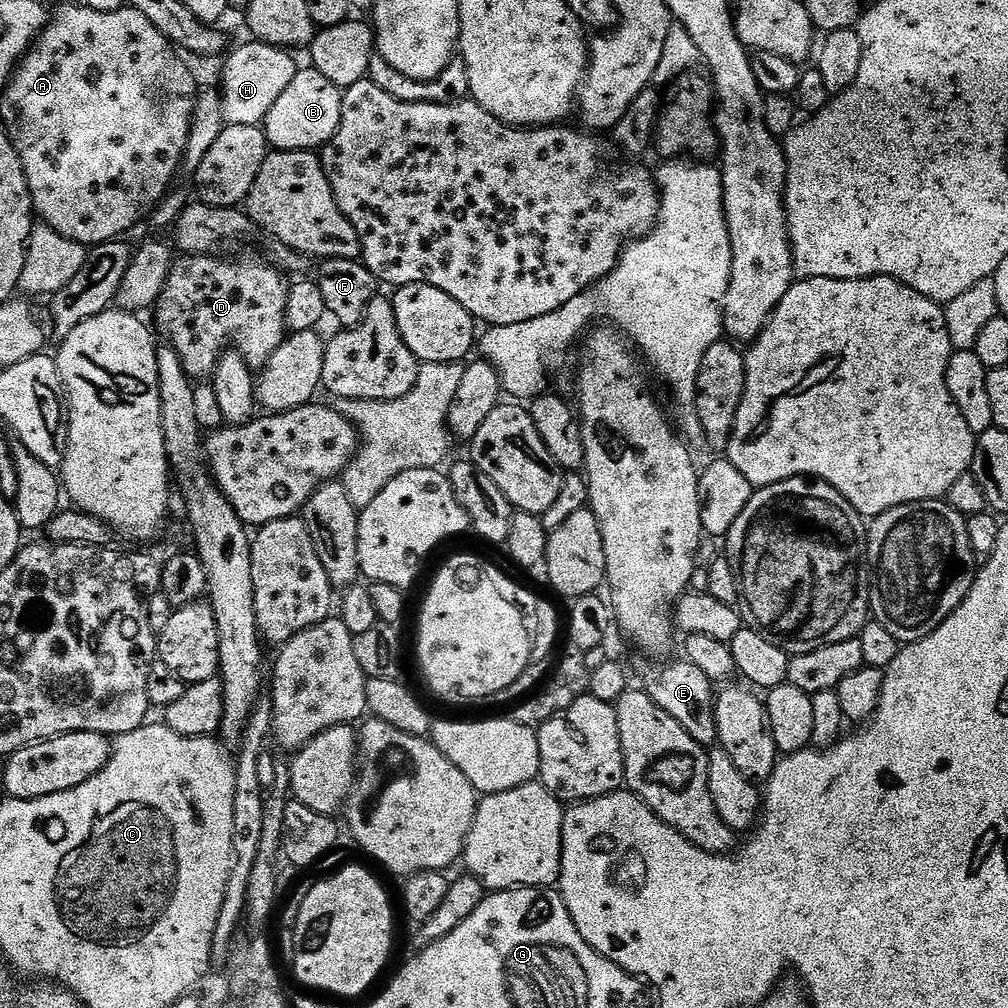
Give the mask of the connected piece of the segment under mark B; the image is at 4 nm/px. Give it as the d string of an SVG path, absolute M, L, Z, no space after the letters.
M311 66L301 67L296 73L294 82L286 86L286 91L274 102L270 114L266 114L263 122L264 137L277 152L311 152L323 149L330 143L342 122L343 91L330 82L330 78L322 78Z

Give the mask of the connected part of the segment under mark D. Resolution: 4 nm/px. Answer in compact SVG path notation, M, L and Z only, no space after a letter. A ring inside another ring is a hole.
M216 254L181 255L173 263L168 281L154 305L155 331L168 339L165 341L178 354L186 374L193 378L211 377L216 371L216 363L229 346L242 354L249 368L259 370L286 338L286 298L290 284L284 281L285 273L275 263L267 259L264 261L260 256L240 256L237 260L220 259L224 258Z

